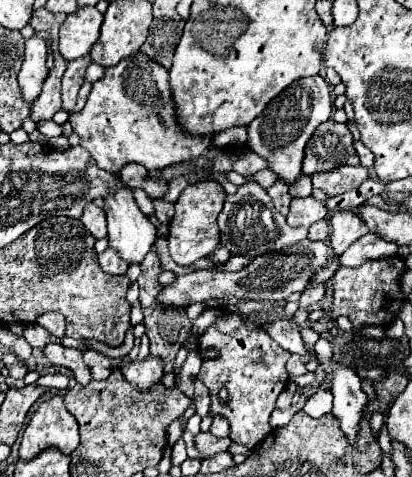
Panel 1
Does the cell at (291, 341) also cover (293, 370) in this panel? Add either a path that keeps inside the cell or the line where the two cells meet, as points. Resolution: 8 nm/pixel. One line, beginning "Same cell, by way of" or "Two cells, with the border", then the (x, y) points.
Two cells, with the border (291, 354), (300, 355), (302, 363), (305, 364)

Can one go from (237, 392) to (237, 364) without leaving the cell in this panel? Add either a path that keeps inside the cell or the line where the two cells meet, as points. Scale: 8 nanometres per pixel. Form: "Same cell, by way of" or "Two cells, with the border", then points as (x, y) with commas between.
Same cell, by way of (237, 378)

